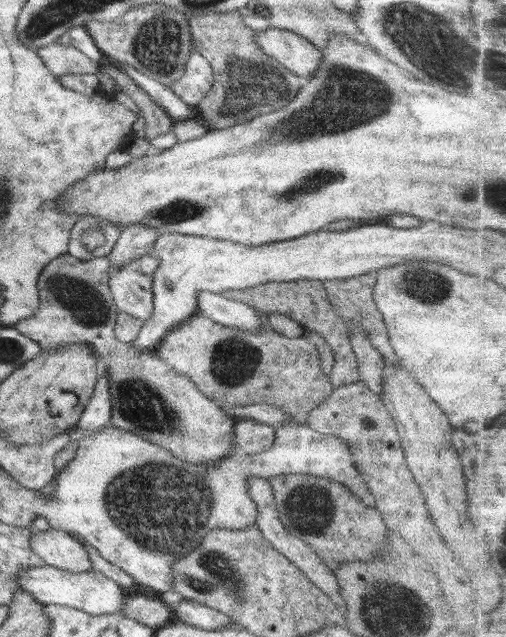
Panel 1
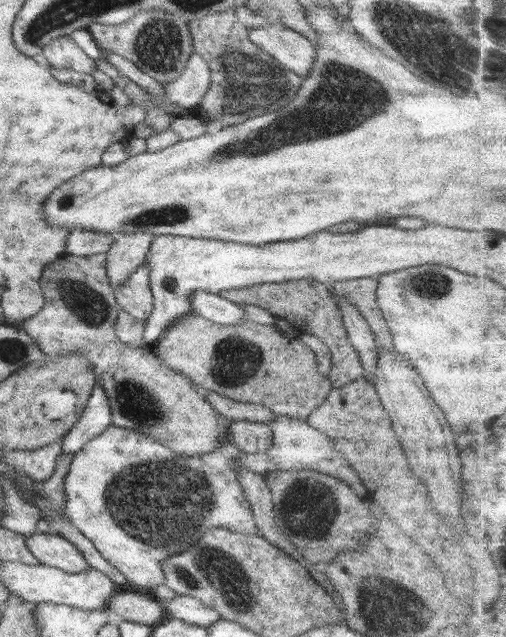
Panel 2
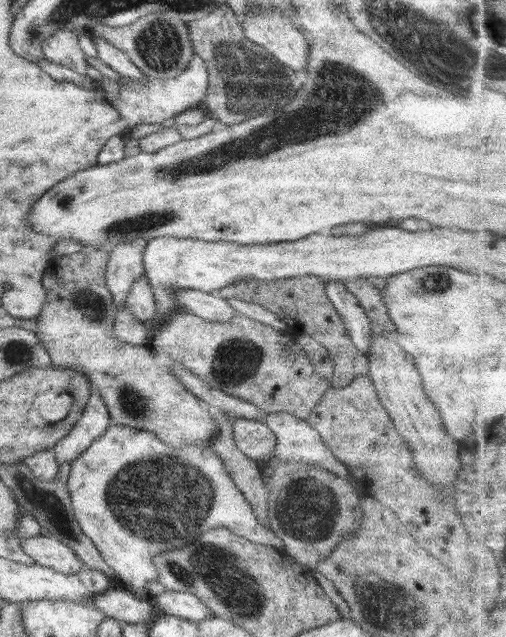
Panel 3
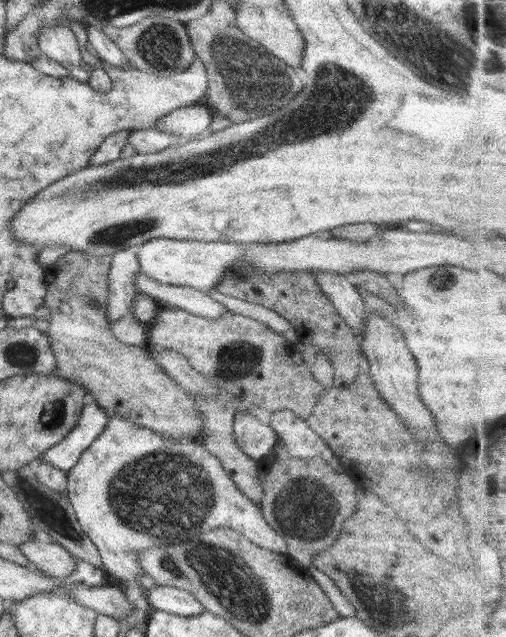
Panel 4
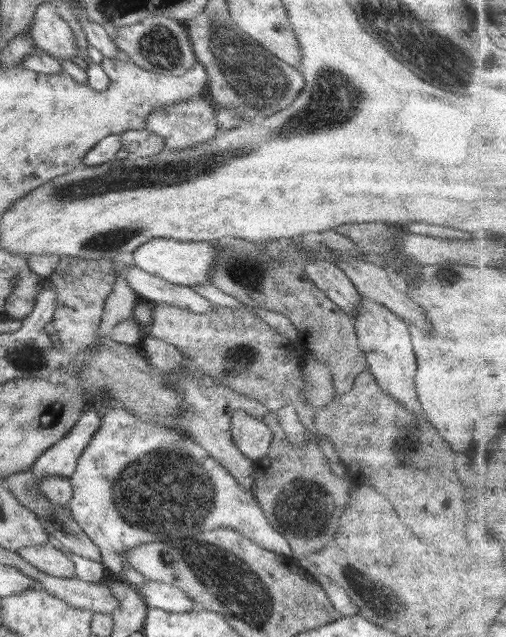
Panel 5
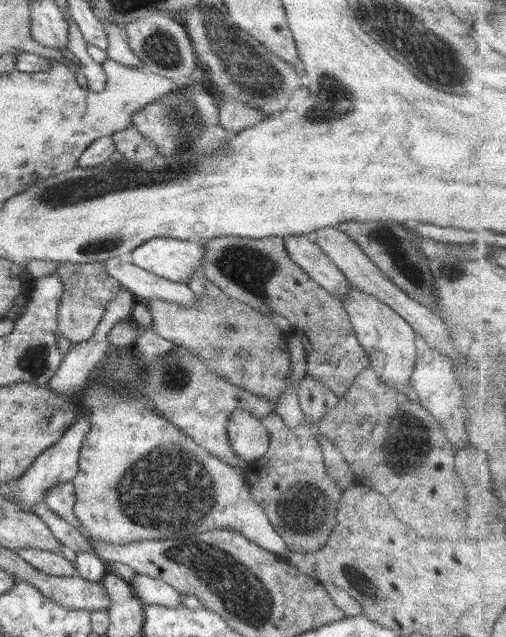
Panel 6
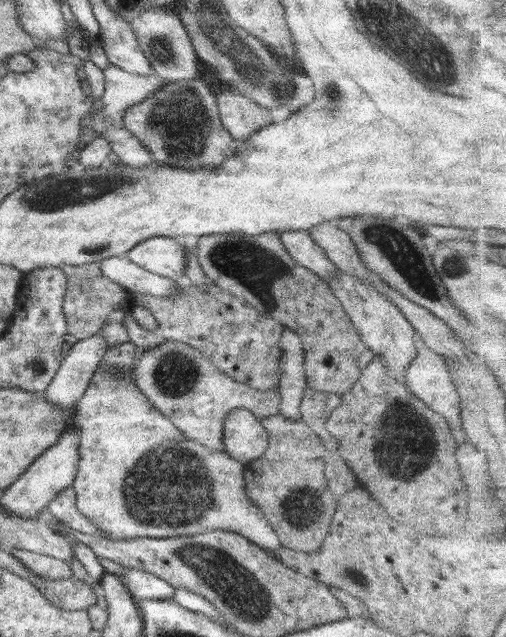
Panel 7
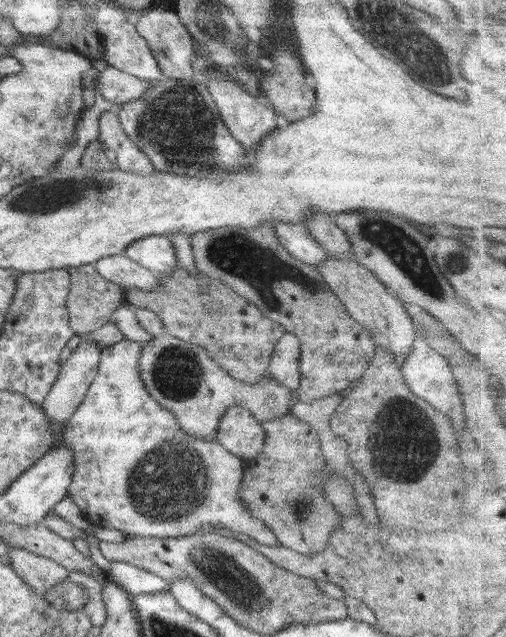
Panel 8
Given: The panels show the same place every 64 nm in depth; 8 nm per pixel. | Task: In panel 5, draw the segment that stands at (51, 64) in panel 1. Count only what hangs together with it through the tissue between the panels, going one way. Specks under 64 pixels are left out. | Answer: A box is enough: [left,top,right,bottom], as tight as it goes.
[30,2,88,85]

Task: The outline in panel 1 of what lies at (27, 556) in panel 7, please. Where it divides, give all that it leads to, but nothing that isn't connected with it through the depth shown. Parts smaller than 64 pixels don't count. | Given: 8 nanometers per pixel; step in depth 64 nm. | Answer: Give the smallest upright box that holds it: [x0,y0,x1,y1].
[30,528,94,573]

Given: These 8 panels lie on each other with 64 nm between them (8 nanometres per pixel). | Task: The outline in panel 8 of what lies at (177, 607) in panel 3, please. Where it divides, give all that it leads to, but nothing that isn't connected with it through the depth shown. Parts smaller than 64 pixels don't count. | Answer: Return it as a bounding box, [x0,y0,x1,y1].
[104,560,169,595]

